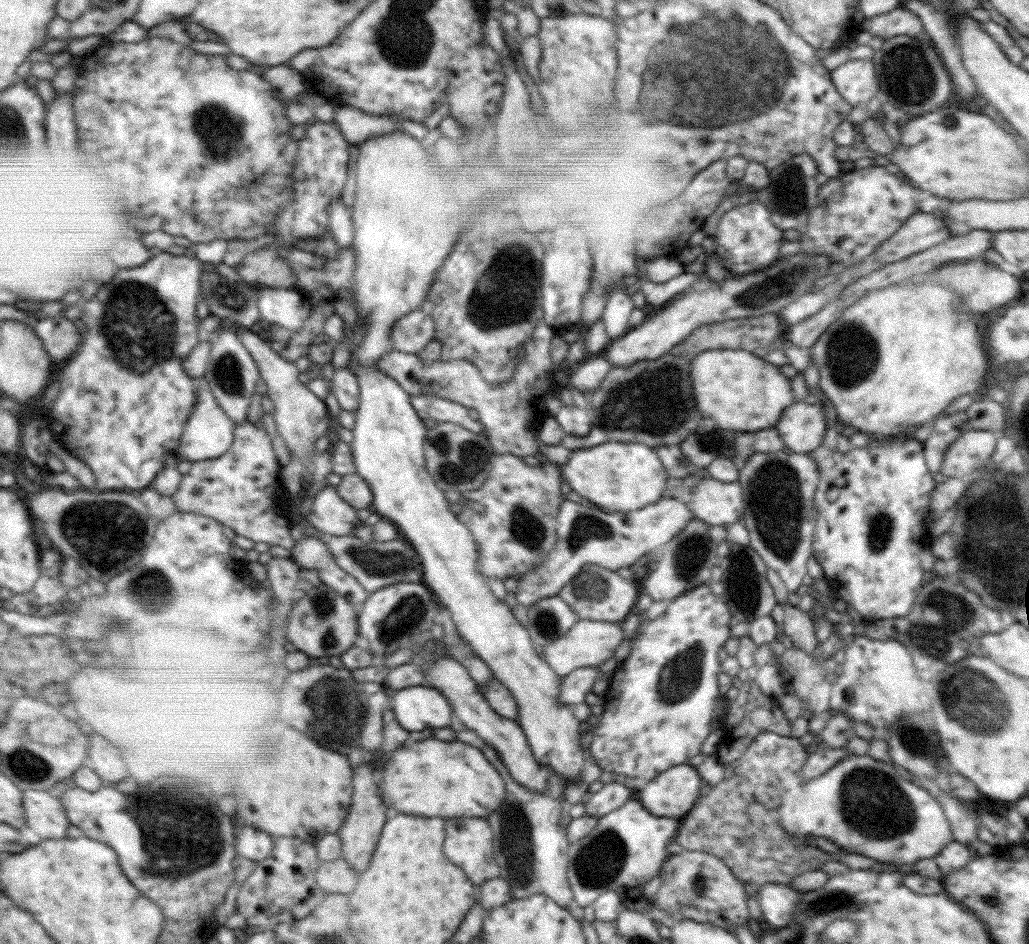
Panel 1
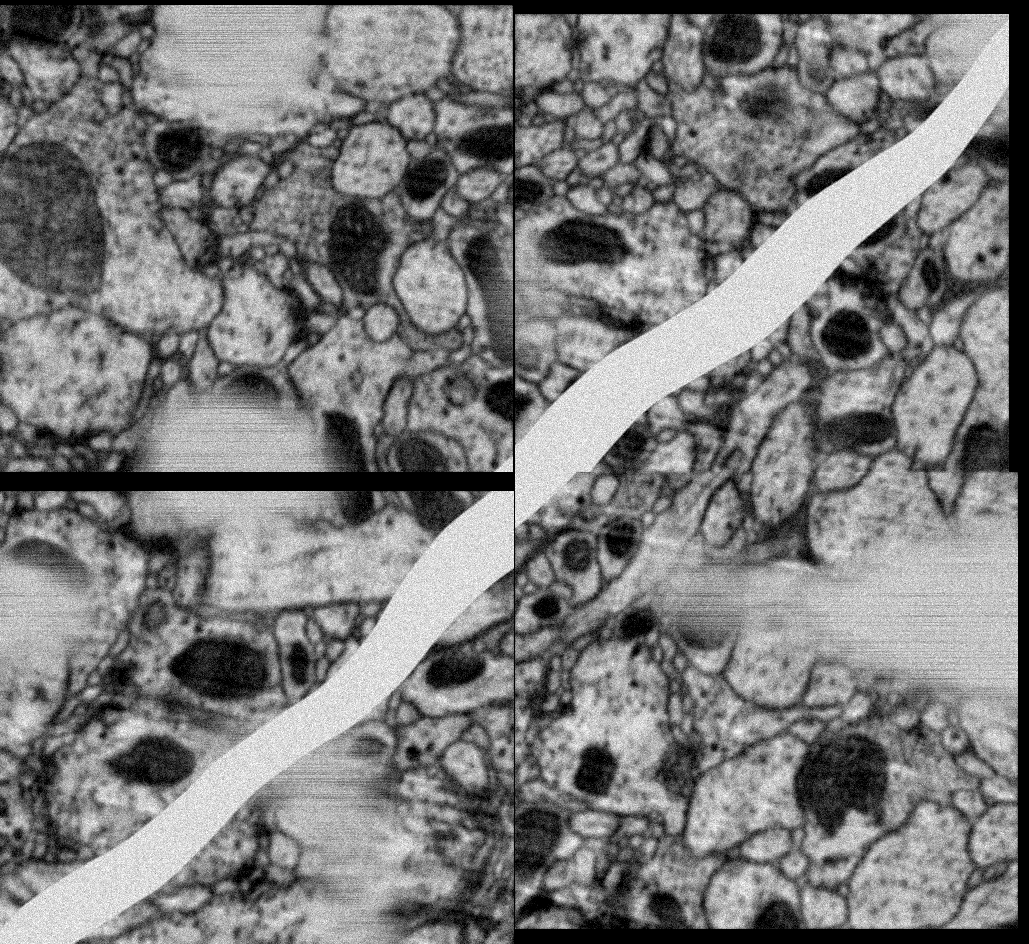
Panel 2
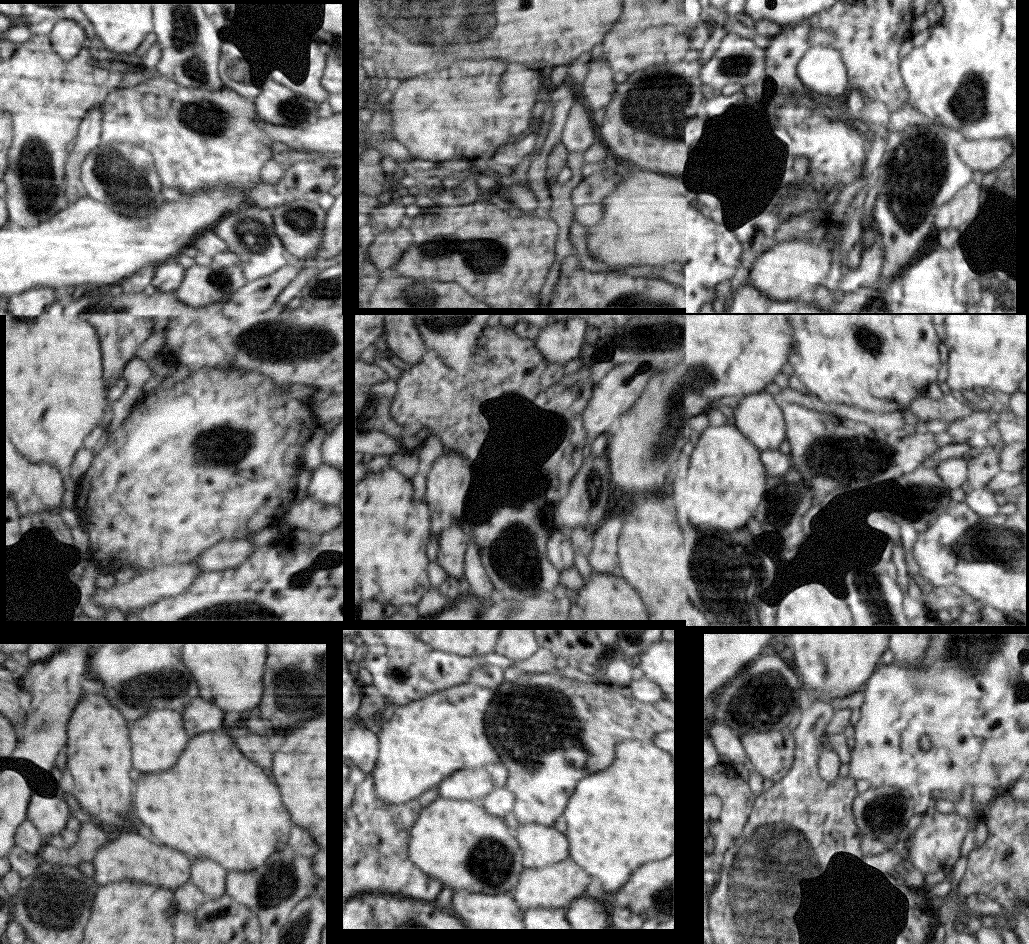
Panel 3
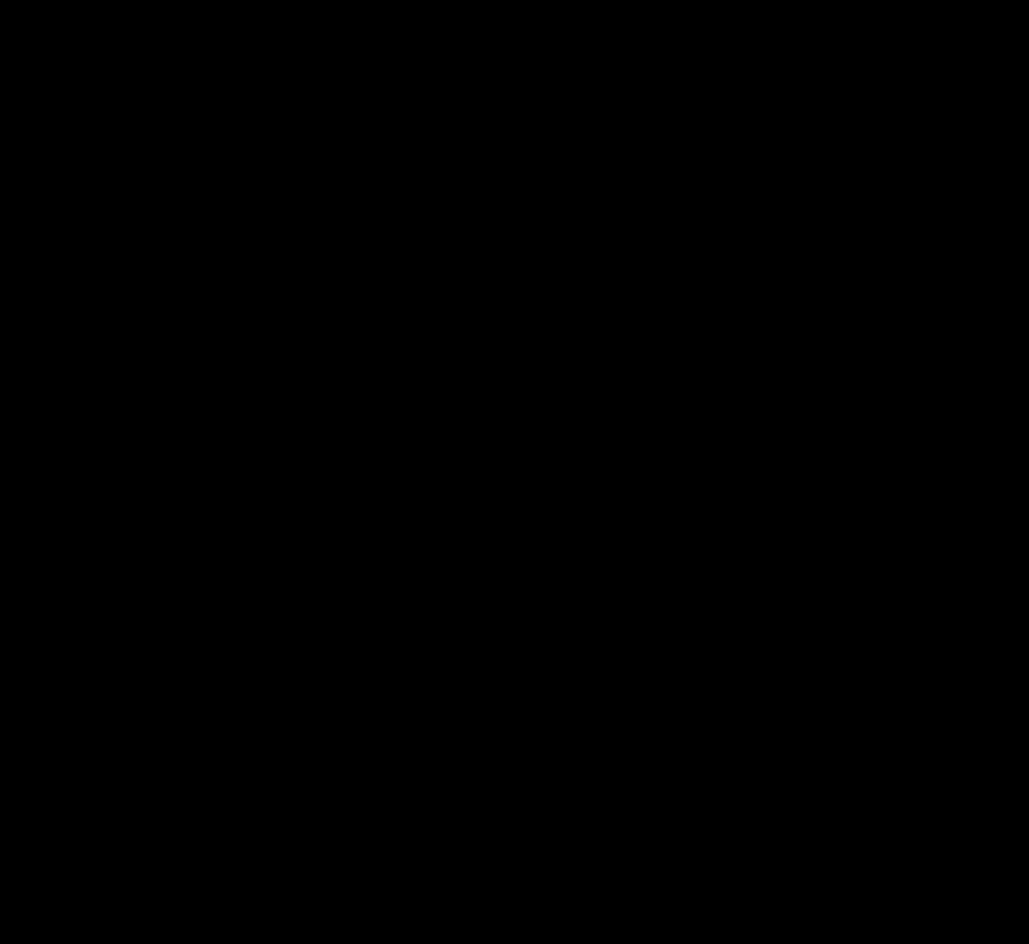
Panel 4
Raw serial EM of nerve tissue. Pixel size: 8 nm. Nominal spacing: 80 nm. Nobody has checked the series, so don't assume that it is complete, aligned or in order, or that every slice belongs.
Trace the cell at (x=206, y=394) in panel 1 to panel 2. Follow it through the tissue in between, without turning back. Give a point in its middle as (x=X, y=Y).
(x=465, y=761)

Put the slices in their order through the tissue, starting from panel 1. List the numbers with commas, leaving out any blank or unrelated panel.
1, 3, 2

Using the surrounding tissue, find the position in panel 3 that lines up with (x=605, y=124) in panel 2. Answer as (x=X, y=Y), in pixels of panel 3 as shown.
(x=990, y=429)

